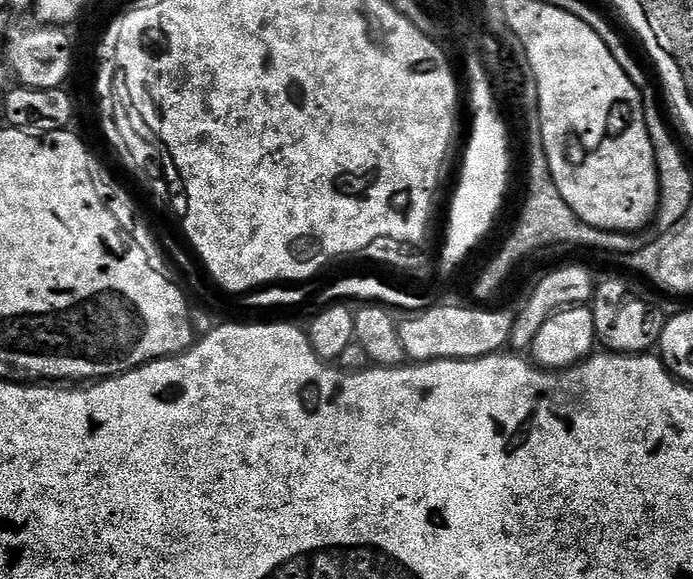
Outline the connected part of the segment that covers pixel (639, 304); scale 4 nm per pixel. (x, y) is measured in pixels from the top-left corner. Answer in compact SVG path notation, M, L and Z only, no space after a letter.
M612 276L604 281L601 279L596 285L596 294L590 307L594 314L597 341L607 351L644 354L659 345L666 312L660 309L658 301L643 296L630 281L620 276Z

